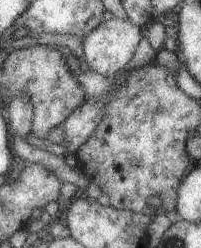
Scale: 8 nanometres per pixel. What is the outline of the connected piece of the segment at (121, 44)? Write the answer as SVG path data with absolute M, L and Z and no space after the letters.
M113 17L81 39L87 67L106 76L116 74L130 62L140 42L140 28L126 19Z

